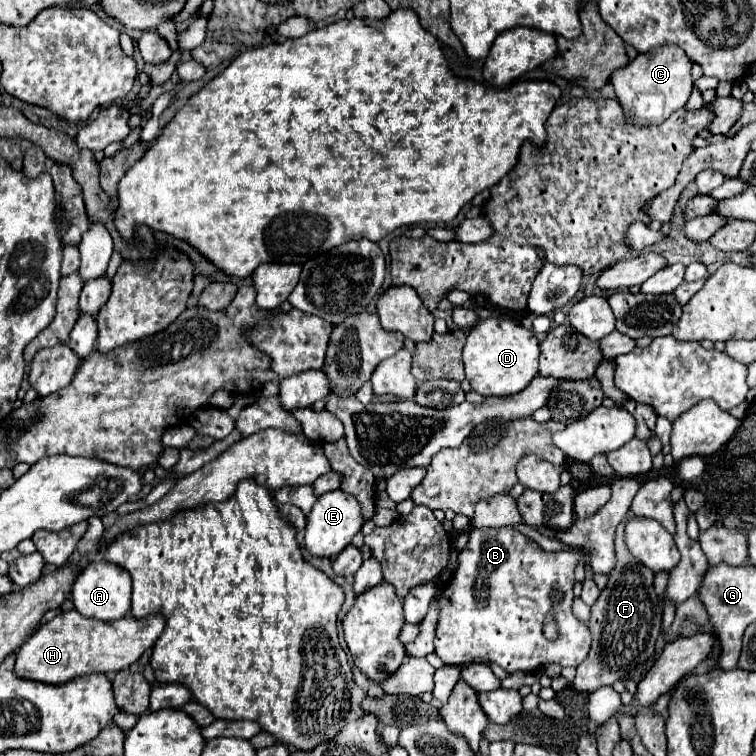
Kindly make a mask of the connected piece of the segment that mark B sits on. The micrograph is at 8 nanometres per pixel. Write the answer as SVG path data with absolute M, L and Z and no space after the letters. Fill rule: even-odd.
M515 527L499 529L473 529L467 547L459 553L457 569L451 583L441 591L439 597L439 623L435 635L435 653L447 665L469 665L475 659L487 659L487 663L497 663L505 671L537 671L547 663L557 663L561 667L577 667L591 649L589 627L575 619L571 613L573 603L573 571L577 565L577 553L573 551L545 551L525 533ZM551 591L563 591L563 601L559 605L551 603ZM547 613L557 617L559 639L549 641L543 637L541 625Z

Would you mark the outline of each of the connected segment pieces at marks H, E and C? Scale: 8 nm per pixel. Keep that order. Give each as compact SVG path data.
M75 609L63 611L55 619L39 625L39 629L19 647L15 659L15 673L21 679L33 679L51 685L63 685L79 675L117 673L135 663L143 651L151 649L165 627L161 615L145 619L123 617L119 621L99 621L79 615Z
M341 489L331 491L321 495L315 505L313 511L307 517L307 529L305 529L305 549L315 555L315 557L337 557L351 541L353 537L361 531L363 525L363 517L361 517L361 509L355 497L351 497L351 493L343 493Z
M663 45L637 55L627 67L617 69L611 75L611 83L615 87L617 101L623 107L625 121L639 127L661 125L671 113L685 107L693 91L691 65L691 59L677 45Z

